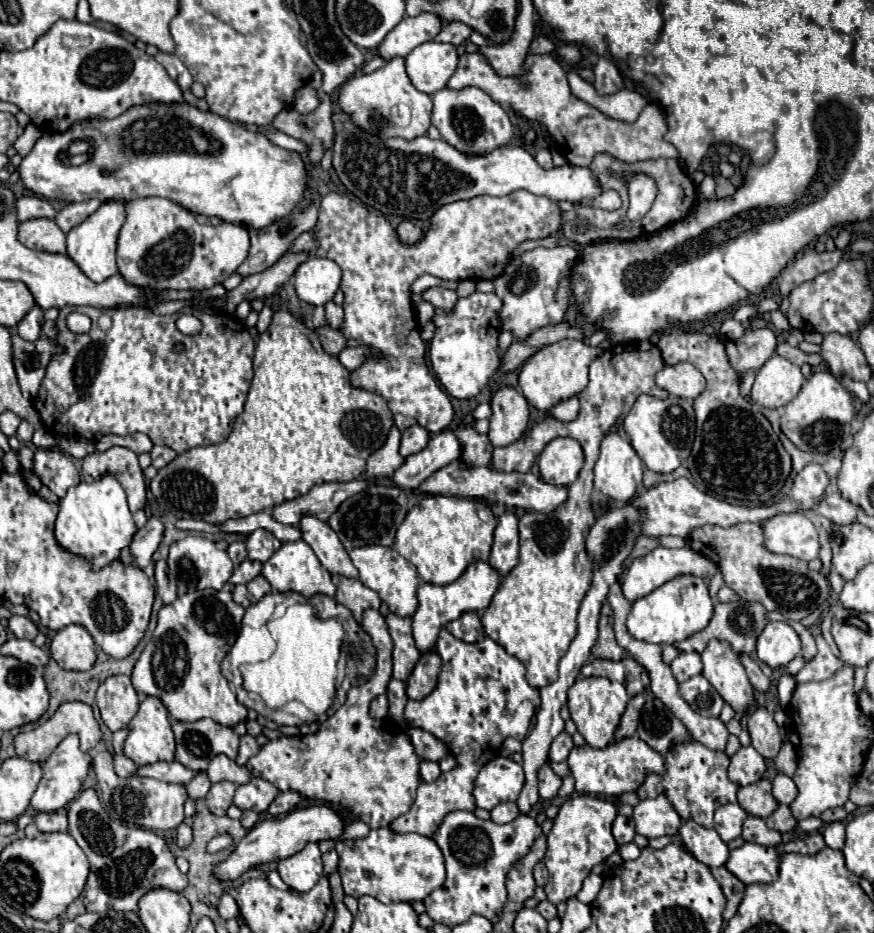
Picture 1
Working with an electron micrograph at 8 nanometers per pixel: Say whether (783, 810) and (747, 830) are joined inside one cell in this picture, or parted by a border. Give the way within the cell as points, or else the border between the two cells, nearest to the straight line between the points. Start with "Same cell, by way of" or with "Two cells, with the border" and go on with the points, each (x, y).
Two cells, with the border (765, 820), (765, 824), (770, 829), (780, 832), (785, 836)

